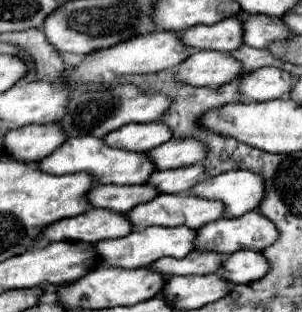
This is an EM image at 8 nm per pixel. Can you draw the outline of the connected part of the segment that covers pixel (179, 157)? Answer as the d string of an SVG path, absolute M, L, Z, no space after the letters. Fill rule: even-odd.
M169 139L167 143L151 149L149 159L157 163L159 171L173 169L173 167L187 167L195 165L205 159L205 145L195 139Z

